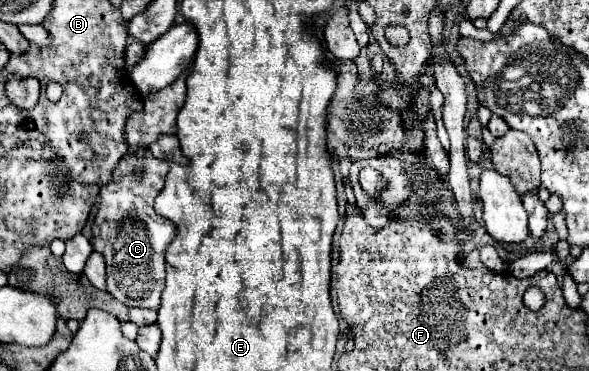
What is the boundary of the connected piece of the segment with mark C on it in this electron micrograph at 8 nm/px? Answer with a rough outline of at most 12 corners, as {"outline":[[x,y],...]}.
{"outline":[[124,156],[92,246],[106,290],[156,310],[176,228],[154,212],[168,162]]}

